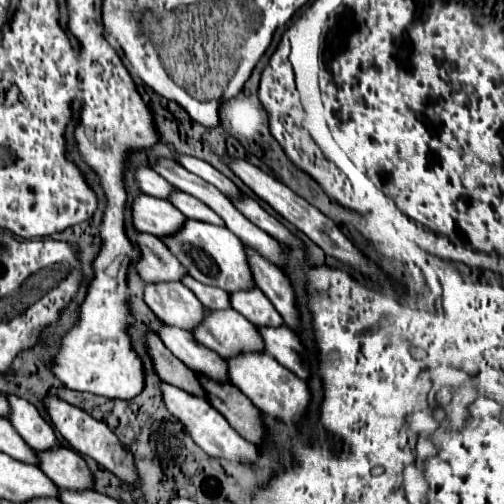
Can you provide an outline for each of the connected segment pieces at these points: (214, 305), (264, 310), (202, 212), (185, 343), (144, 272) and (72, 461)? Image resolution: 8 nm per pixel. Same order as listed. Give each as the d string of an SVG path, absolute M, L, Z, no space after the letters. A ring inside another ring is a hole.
M184 275L184 277L182 277L182 283L200 299L200 303L202 303L206 309L228 309L228 293L226 293L224 289L198 283L198 281L192 279L190 275Z
M250 287L244 291L230 293L230 305L238 313L242 313L248 321L252 321L254 325L278 327L284 323L280 313L272 307L268 297L258 287Z
M174 189L174 191L170 193L168 201L170 201L176 209L180 209L186 217L190 217L190 219L200 219L200 221L206 221L206 223L224 225L224 221L222 221L208 205L204 205L200 199L192 197L192 195L188 195L188 193L180 191L180 189Z
M160 321L156 333L186 367L190 367L192 371L204 371L204 375L212 375L212 379L228 381L228 377L224 375L224 359L198 343L190 331Z
M136 233L136 243L140 249L140 261L136 265L138 275L146 283L162 283L162 281L180 281L184 275L184 267L170 255L168 247L160 243L158 237L150 233Z
M54 447L46 451L36 451L38 467L58 485L58 487L88 487L92 489L92 473L80 453L70 447Z

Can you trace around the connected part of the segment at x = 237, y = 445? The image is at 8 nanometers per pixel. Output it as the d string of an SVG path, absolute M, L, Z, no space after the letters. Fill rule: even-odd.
M164 381L158 383L158 389L162 393L166 409L184 425L184 429L190 433L192 441L202 451L206 451L212 457L224 457L224 459L232 459L232 461L254 461L258 457L256 445L252 445L250 441L246 441L244 437L240 437L230 427L230 423L206 399L196 397L196 395L192 395L192 393L180 389L180 387L174 387L170 383L164 383Z

